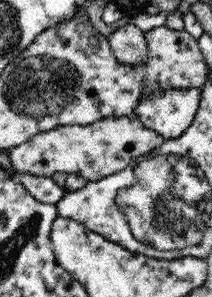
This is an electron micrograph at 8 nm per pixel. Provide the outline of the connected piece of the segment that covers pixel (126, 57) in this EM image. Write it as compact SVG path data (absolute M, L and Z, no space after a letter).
M124 22L108 36L114 56L128 66L136 66L146 62L148 58L148 45L146 45L145 32L132 23Z

